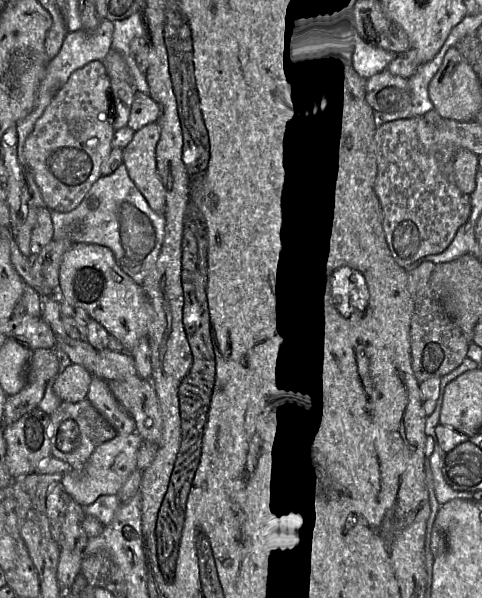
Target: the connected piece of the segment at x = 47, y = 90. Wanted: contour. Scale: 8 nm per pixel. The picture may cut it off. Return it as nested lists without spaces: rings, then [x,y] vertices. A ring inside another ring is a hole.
[[[103,19],[98,28],[93,32],[87,32],[83,29],[77,31],[69,31],[64,39],[63,45],[59,53],[49,61],[45,75],[41,81],[41,84],[38,89],[36,102],[32,111],[22,120],[17,122],[17,132],[18,132],[18,159],[23,166],[24,174],[26,178],[26,183],[31,194],[34,203],[38,207],[46,206],[40,188],[38,187],[32,171],[27,164],[24,154],[25,142],[28,136],[34,129],[34,126],[37,120],[42,116],[46,107],[50,104],[57,92],[64,86],[68,81],[69,77],[74,71],[83,67],[89,62],[100,60],[102,61],[107,53],[111,49],[112,38],[114,31],[114,22],[111,20]]]

